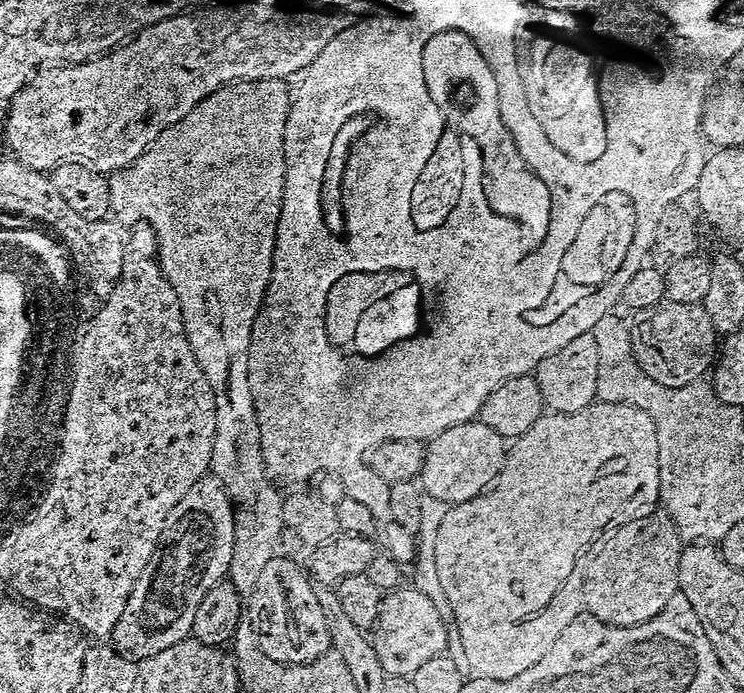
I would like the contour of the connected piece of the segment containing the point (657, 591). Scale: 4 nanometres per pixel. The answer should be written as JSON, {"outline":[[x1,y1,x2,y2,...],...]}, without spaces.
{"outline":[[667,514,643,516,629,524,623,524,603,541,601,548,588,561,588,573,584,579,584,606,593,620,601,620,610,626,629,628,647,620,653,620,680,590,678,570,682,537]]}

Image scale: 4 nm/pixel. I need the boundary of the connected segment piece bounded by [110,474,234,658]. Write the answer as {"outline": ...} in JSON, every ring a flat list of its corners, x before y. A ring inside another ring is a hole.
{"outline":[[209,474,203,480,199,480,190,490,190,494,186,494,186,498,182,498,182,502,178,502,178,506,172,511,172,518,166,529,162,547,147,577,148,585,146,585,147,580,146,583,137,584,122,618,114,626,110,637,114,647,126,656,151,658,154,654,162,650,170,650,170,646,189,639,192,636,198,606,206,598,206,594,210,594,210,590,214,590,214,586,218,586,220,581,229,575,233,554,234,505,224,485,215,476]]}

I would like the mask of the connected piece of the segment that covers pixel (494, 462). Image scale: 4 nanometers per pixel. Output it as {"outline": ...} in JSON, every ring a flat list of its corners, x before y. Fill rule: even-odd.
{"outline":[[479,419,462,426,450,426,434,439,427,441,428,454,422,473,422,488,429,497,445,500,445,505,455,506,473,500,488,491,504,468,506,455,505,437,499,436]]}

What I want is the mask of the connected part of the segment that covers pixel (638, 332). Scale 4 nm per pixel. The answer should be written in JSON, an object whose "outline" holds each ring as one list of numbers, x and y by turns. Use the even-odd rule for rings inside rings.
{"outline":[[664,299,658,306,647,308,635,313,632,329,632,353,638,366,654,382,667,388,681,388,687,384,694,384,705,379,706,373,713,367,718,356,718,333,714,330,714,322,710,322,710,314,706,314,703,304,690,302,674,302]]}

